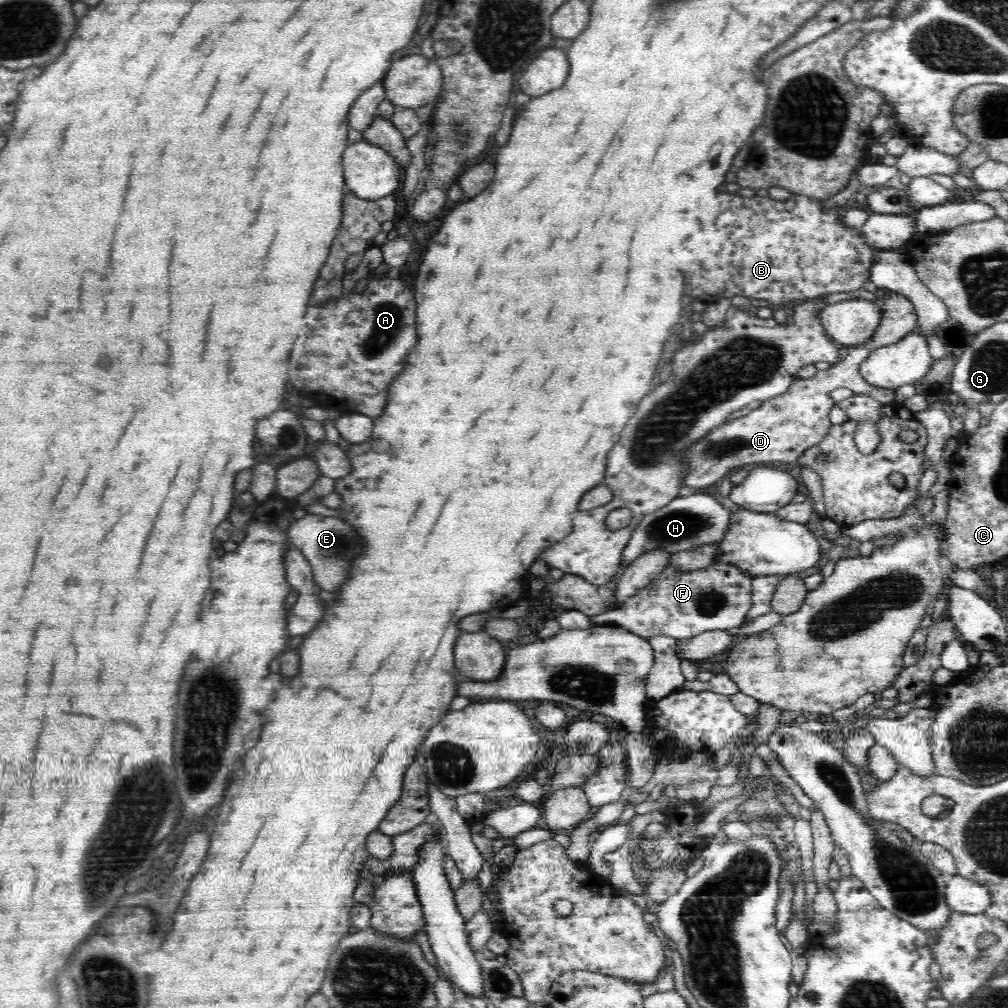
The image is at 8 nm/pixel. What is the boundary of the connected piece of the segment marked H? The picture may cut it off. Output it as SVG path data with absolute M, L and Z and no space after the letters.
M694 491L680 494L666 506L642 518L623 550L623 567L625 569L634 564L634 559L654 549L664 549L672 556L681 550L699 551L704 544L708 546L707 544L716 542L716 546L719 546L727 533L730 519L731 511L712 495Z

